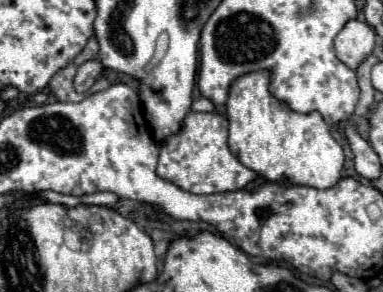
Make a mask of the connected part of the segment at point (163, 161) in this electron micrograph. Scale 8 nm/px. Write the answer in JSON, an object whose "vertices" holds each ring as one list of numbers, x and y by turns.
{"vertices":[[191,111,185,117,183,129,177,135,171,135,159,153,157,175,173,181,189,193,223,193,243,189,257,173,245,167,227,145,227,119,219,113,197,113]]}

